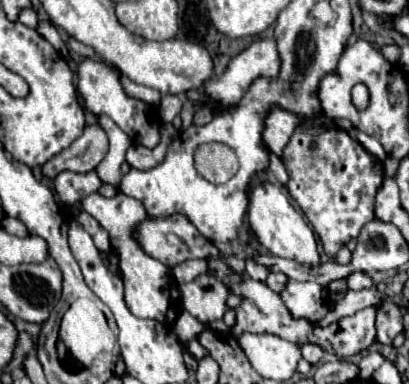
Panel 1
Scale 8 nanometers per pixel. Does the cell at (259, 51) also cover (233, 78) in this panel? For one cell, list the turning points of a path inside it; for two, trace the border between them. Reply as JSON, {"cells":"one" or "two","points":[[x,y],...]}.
{"cells":"one","points":[[250,62]]}

